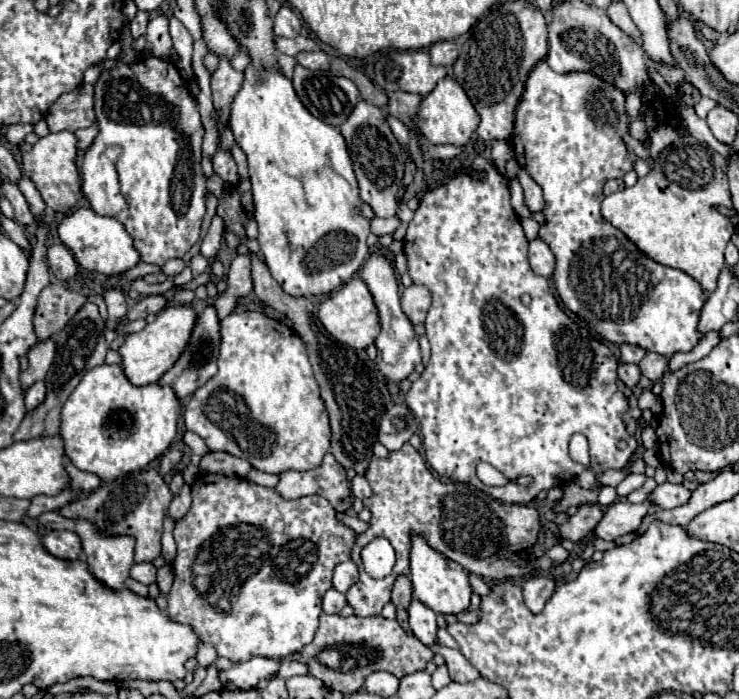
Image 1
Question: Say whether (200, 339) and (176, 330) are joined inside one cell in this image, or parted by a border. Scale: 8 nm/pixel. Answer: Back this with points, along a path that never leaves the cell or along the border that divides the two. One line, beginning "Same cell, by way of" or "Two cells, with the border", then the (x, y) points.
Two cells, with the border (158, 382), (158, 379), (176, 363), (181, 352), (188, 345), (198, 309)

